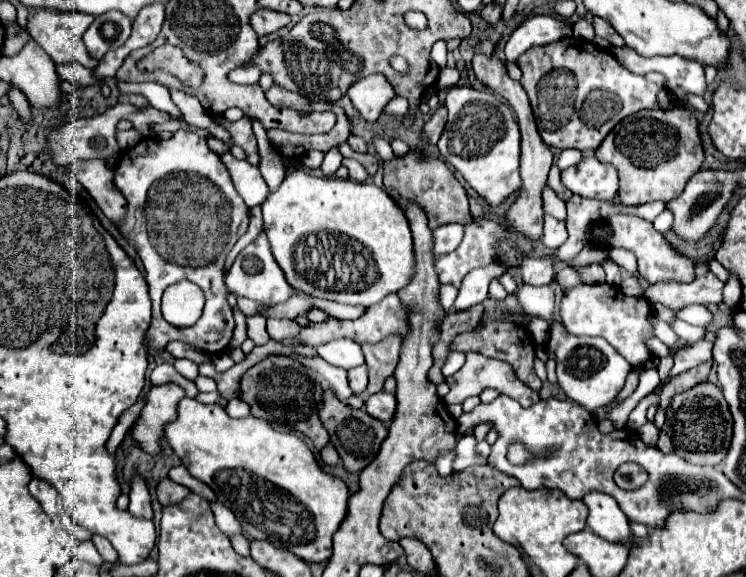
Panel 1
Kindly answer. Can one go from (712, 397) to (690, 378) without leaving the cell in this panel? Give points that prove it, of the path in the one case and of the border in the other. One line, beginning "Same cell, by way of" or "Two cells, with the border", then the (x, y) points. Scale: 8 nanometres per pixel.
Two cells, with the border (660, 429), (664, 427), (665, 415), (669, 405), (672, 403), (673, 397), (686, 392), (690, 388), (694, 388), (696, 384), (708, 381)

